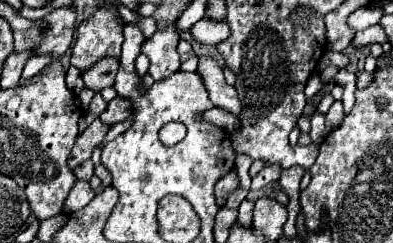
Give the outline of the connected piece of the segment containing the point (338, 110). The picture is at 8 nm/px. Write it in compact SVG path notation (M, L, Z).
M333 103L333 105L331 105L331 109L327 111L327 119L325 119L327 131L337 129L337 127L341 125L343 117L345 117L345 115L343 115L343 105L341 105L341 103Z

